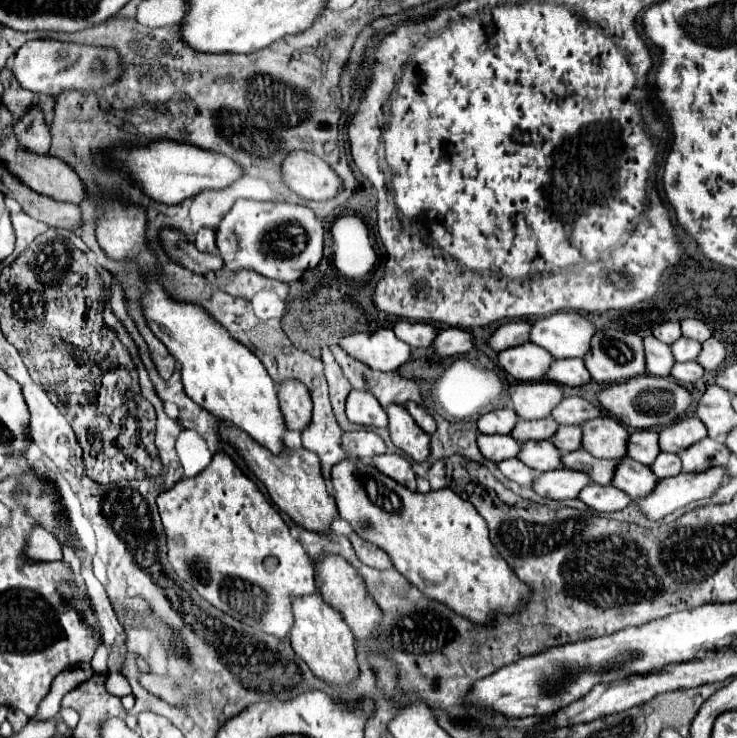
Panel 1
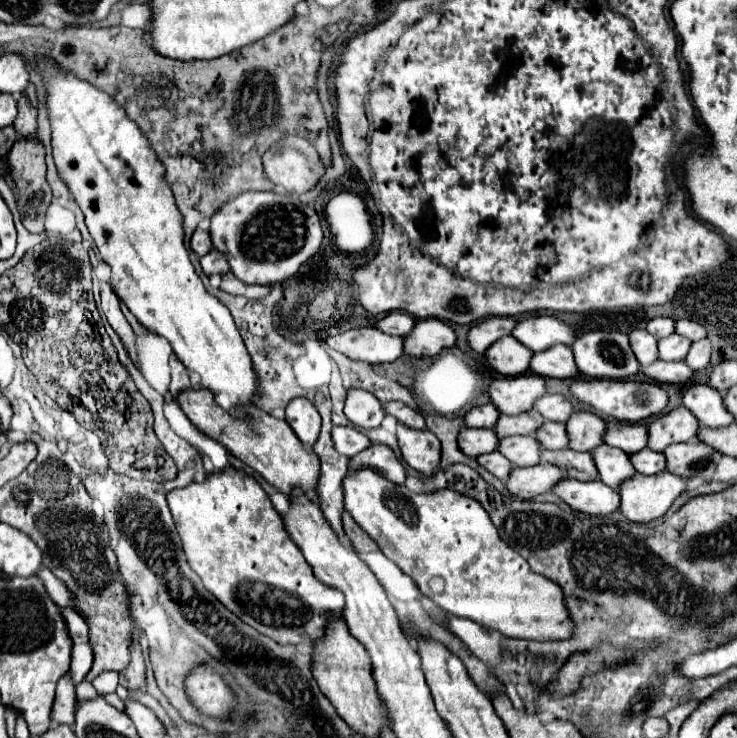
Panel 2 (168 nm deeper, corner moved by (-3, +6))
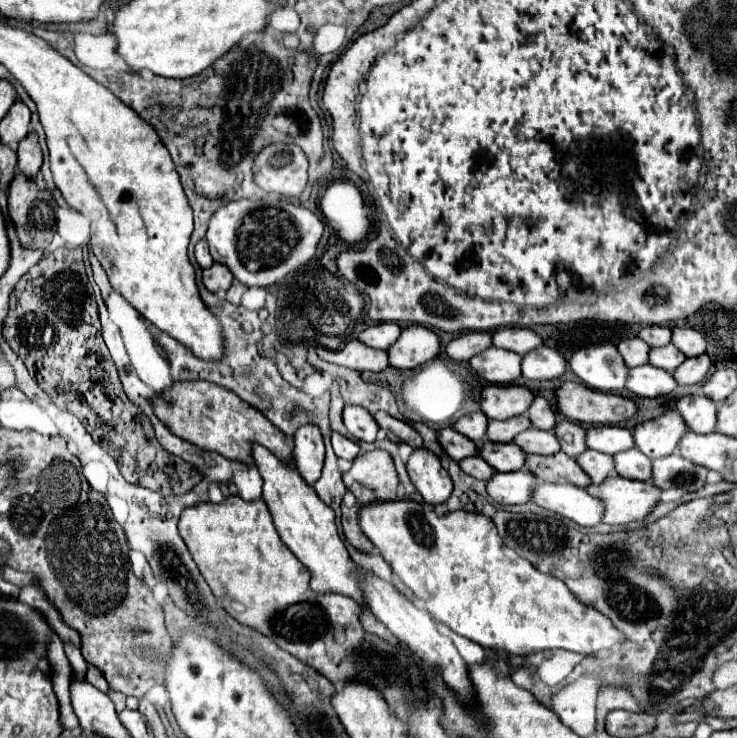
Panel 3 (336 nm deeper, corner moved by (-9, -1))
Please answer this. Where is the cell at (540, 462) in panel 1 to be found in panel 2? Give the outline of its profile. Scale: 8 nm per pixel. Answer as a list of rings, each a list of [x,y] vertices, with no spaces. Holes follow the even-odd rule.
[[[509,436],[501,438],[497,452],[501,452],[511,466],[535,466],[539,464],[539,442],[533,436]]]

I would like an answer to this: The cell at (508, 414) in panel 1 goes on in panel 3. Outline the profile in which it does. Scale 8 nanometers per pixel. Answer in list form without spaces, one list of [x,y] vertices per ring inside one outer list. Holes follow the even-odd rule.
[[[475,411],[475,413],[469,413],[469,415],[463,415],[457,423],[455,423],[455,429],[473,439],[473,441],[481,441],[485,439],[485,431],[487,431],[487,415],[483,415],[483,411]]]

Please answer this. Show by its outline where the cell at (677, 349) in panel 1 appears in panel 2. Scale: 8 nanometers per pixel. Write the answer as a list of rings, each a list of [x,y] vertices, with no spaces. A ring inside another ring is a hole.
[[[671,334],[663,340],[659,340],[659,360],[683,360],[683,356],[687,356],[687,348],[691,346],[689,340],[683,340],[683,336],[679,334]]]

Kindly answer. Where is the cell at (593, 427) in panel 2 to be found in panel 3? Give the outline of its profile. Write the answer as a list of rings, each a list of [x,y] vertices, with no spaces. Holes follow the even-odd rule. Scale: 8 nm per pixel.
[[[561,419],[555,427],[555,435],[561,443],[561,451],[567,453],[569,457],[577,457],[583,451],[587,451],[587,447],[585,447],[585,429],[579,423],[573,423],[569,419]]]

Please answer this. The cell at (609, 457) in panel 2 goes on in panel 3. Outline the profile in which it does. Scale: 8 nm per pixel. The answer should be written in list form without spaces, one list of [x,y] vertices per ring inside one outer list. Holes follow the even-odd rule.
[[[589,449],[589,451],[581,453],[575,461],[591,477],[591,481],[595,485],[603,483],[609,477],[609,473],[613,473],[613,457],[605,455],[605,453],[599,453],[599,451]]]

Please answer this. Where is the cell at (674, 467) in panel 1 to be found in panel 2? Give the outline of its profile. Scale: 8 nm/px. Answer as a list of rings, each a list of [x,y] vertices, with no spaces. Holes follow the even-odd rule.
[[[643,448],[643,450],[635,452],[635,454],[631,454],[631,464],[633,464],[633,468],[635,468],[639,474],[647,474],[647,476],[665,470],[663,454],[651,452],[649,448]]]

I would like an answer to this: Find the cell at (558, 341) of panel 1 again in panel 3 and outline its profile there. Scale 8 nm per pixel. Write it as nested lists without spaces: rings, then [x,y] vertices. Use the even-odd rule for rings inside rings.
[[[505,327],[493,333],[493,345],[515,351],[519,355],[527,355],[527,351],[543,347],[543,339],[527,327]]]

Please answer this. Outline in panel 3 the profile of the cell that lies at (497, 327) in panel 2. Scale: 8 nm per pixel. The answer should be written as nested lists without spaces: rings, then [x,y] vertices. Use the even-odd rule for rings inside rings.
[[[471,331],[471,333],[463,333],[457,339],[453,339],[447,345],[447,355],[455,361],[469,361],[471,355],[479,355],[481,351],[489,349],[491,345],[493,345],[491,333]]]

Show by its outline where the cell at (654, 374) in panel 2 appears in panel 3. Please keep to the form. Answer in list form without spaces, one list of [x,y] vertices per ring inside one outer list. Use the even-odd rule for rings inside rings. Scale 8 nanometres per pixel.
[[[647,363],[629,371],[629,381],[625,387],[639,397],[659,397],[675,391],[677,381],[673,381],[673,373],[665,373]]]

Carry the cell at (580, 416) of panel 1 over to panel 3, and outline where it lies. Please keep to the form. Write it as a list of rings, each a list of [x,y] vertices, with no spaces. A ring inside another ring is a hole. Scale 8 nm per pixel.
[[[535,397],[533,405],[529,407],[529,419],[533,427],[553,431],[553,427],[557,425],[557,411],[545,397]]]

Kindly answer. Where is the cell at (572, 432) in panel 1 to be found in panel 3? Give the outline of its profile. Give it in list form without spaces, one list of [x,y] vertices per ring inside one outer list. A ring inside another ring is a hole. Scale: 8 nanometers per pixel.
[[[527,429],[527,431],[519,433],[513,439],[513,443],[517,443],[525,453],[537,453],[537,455],[553,455],[549,451],[559,453],[559,449],[561,449],[553,431],[541,431],[541,429]]]

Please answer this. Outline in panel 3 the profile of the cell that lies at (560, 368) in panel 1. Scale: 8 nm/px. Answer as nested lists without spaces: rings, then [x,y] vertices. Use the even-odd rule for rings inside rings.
[[[539,347],[537,351],[531,351],[523,357],[521,373],[527,379],[553,381],[563,377],[567,367],[567,359],[559,351],[555,351],[553,347]]]

